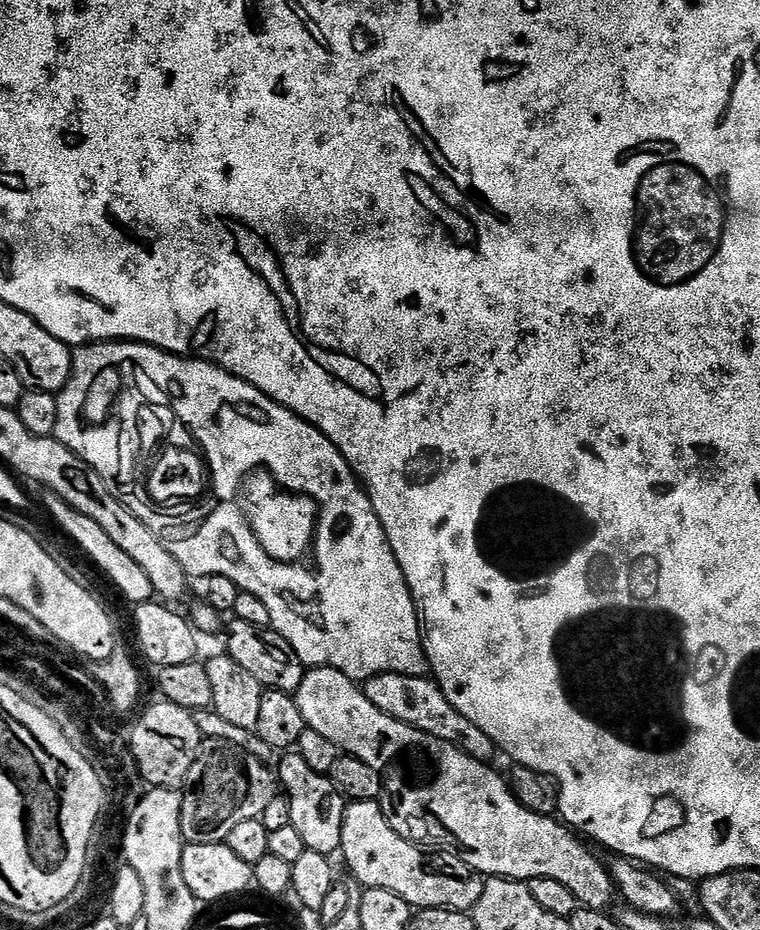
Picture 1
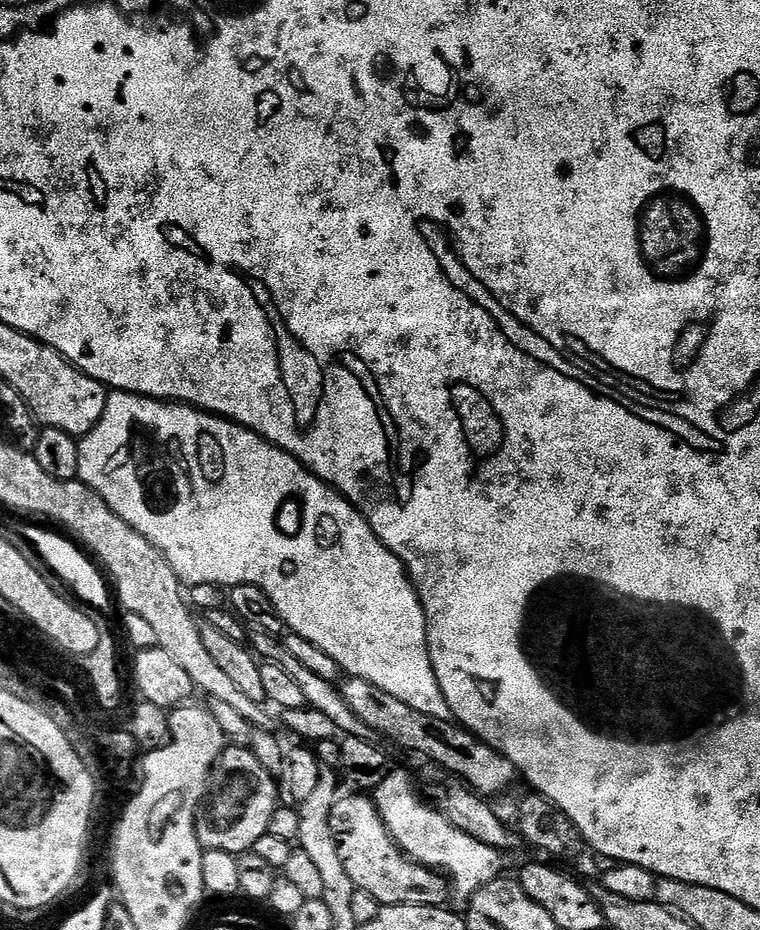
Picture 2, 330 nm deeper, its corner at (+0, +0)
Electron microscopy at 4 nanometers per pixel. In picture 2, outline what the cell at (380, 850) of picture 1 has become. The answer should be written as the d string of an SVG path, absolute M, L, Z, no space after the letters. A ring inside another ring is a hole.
M348 794L341 795L340 801L333 808L330 814L330 826L332 827L336 845L338 846L338 854L342 858L342 866L346 866L346 874L350 874L350 882L354 882L354 886L366 890L366 894L374 894L374 898L380 905L387 906L389 904L430 904L433 906L440 906L445 903L444 899L450 896L450 885L443 875L439 872L433 872L431 868L427 868L424 864L417 864L416 861L411 860L403 850L396 845L395 838L388 832L388 827L384 825L384 819L380 817L380 810L376 807L375 799L366 797L364 794L356 794L360 796L348 796Z

